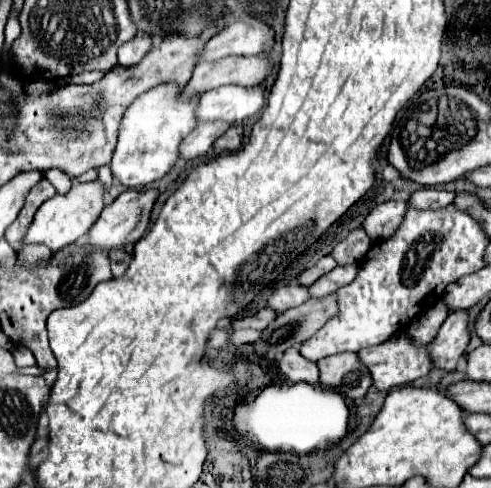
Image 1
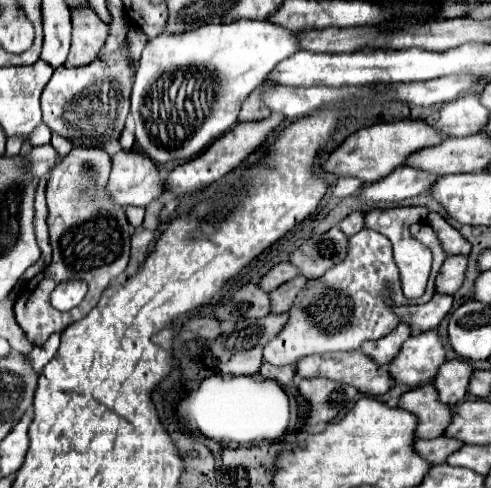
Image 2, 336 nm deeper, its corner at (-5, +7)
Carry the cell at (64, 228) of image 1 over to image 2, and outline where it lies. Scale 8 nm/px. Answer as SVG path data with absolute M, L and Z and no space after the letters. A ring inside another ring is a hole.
M126 150L112 156L108 182L112 202L120 206L148 206L162 196L164 190L164 178L160 176L158 166L142 152Z

